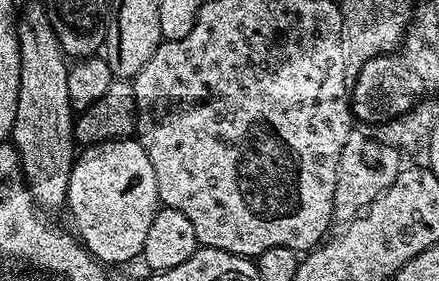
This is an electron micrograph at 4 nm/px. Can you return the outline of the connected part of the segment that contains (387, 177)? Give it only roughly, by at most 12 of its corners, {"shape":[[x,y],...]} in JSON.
{"shape":[[350,133],[333,220],[348,223],[395,183],[402,150]]}

